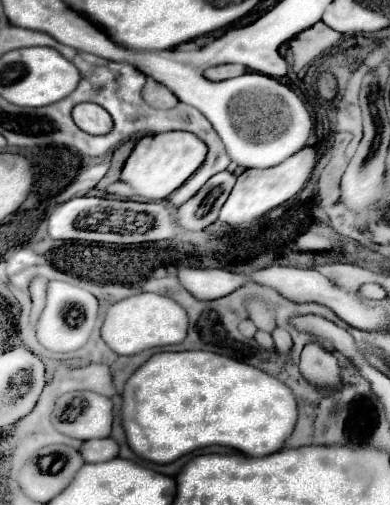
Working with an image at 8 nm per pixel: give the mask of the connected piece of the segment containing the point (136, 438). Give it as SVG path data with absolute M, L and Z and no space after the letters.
M157 352L127 378L121 398L121 424L129 448L157 464L211 444L267 456L283 446L297 422L295 396L283 382L213 352Z

